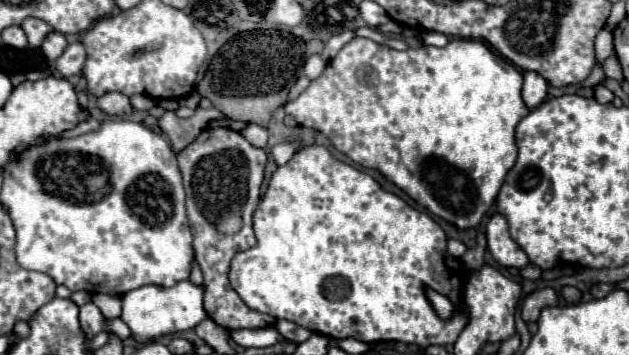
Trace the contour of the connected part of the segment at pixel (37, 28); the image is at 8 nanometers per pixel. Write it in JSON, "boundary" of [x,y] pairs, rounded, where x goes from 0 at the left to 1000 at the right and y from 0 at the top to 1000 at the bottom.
{"boundary":[[[45,48],[41,59],[35,59],[32,76],[35,76],[35,87],[41,93],[48,132],[64,132],[67,110],[83,87],[83,76],[79,76],[76,65],[70,65],[70,59],[64,59],[64,54],[54,54],[54,48]]]}

